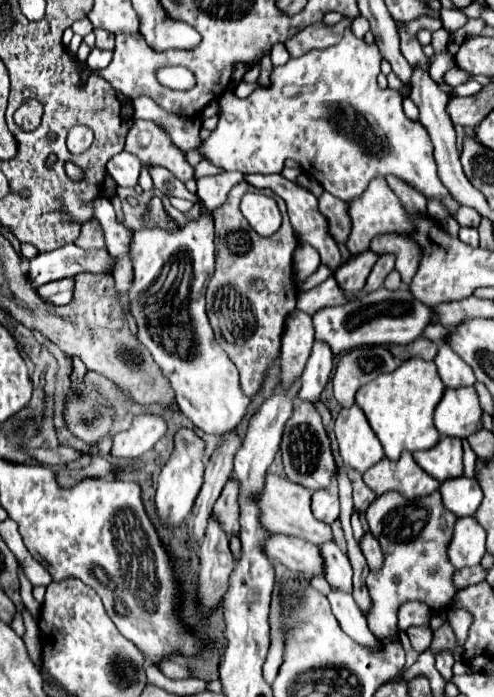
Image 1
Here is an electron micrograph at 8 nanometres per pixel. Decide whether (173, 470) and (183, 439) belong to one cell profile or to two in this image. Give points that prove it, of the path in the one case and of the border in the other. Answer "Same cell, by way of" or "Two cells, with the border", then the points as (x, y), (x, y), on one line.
Same cell, by way of (184, 457)

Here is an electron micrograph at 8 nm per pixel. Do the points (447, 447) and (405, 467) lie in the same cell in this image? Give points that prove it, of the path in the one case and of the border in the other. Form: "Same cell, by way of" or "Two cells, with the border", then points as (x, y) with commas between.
Two cells, with the border (412, 453), (416, 464), (424, 472), (430, 474), (432, 478), (437, 478), (441, 483)

